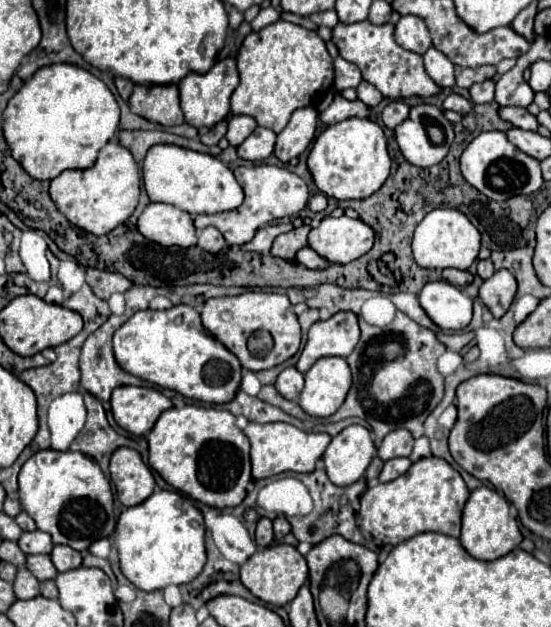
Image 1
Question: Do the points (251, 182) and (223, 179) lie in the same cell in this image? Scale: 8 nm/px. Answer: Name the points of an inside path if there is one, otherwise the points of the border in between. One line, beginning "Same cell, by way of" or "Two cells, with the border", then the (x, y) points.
Two cells, with the border (193, 216), (231, 211), (242, 205), (245, 195), (242, 186), (234, 177), (232, 167)

